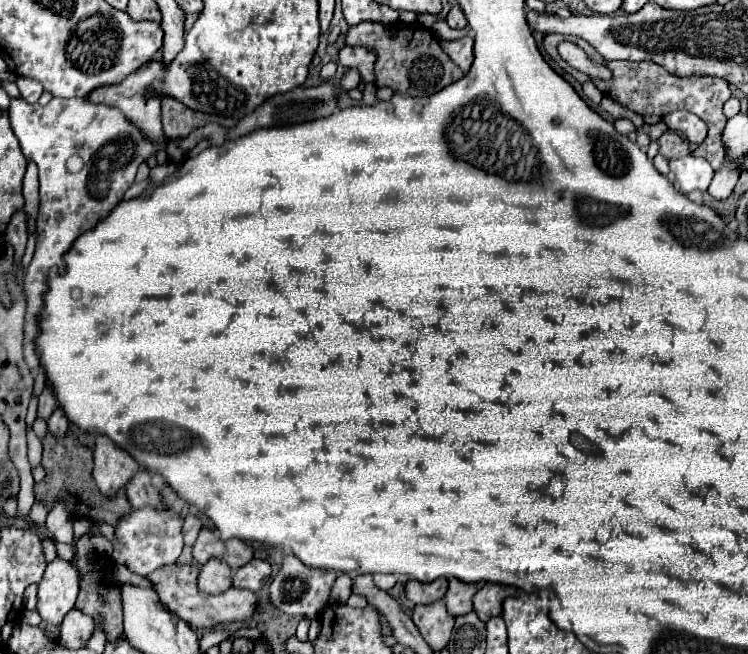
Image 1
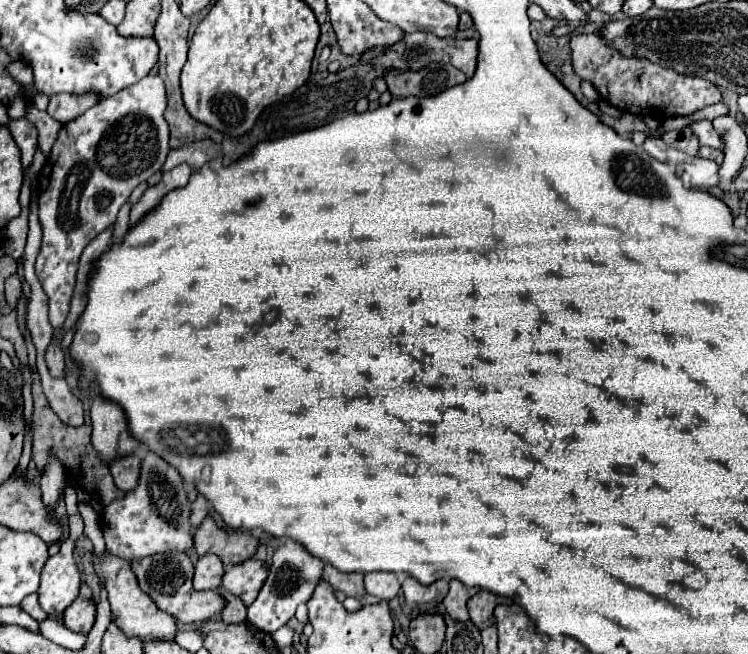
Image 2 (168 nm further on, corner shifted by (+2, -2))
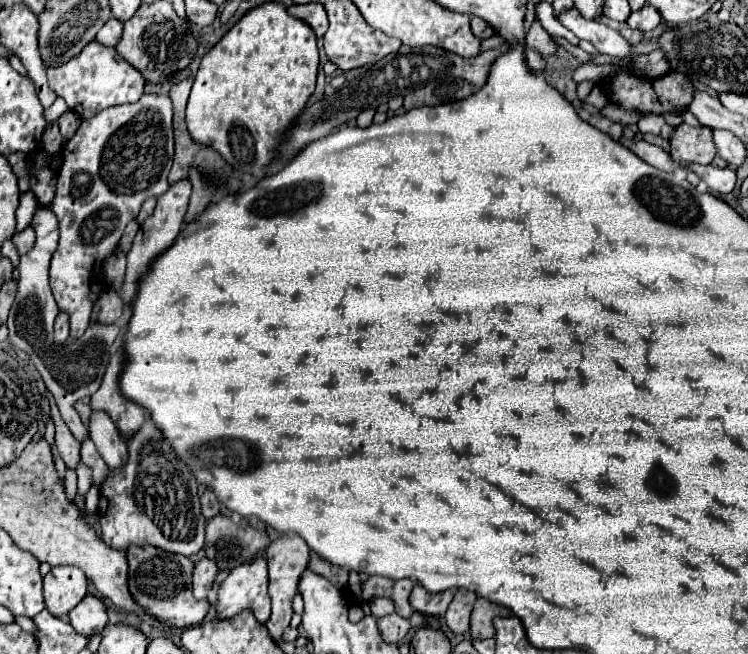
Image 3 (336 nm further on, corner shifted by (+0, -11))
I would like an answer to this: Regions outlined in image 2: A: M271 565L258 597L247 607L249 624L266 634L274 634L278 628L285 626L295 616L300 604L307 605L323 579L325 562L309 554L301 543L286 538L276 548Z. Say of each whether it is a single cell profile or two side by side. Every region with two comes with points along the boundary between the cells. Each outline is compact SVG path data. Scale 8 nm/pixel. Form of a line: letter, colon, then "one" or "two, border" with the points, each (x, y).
A: one

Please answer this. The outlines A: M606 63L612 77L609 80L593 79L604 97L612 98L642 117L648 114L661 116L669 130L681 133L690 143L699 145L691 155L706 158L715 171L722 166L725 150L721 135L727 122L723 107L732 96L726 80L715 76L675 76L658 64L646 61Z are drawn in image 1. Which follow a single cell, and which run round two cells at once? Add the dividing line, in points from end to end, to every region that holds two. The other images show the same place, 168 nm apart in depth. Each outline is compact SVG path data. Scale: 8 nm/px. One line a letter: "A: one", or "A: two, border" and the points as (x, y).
A: two, border (662, 117), (680, 109), (695, 113), (707, 126), (705, 138), (698, 144)

